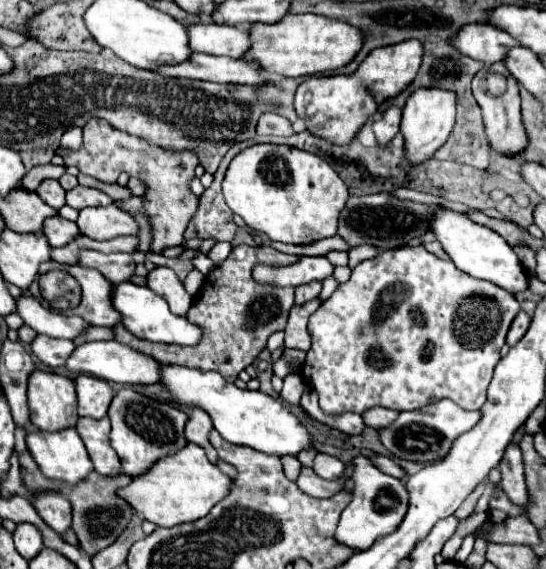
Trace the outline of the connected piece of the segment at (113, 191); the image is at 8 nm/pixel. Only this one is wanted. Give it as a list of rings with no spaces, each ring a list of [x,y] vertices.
[[[81,173],[77,175],[77,179],[79,179],[79,185],[87,185],[87,187],[93,187],[93,189],[99,189],[99,191],[107,193],[113,201],[123,201],[123,199],[129,199],[129,197],[131,197],[129,189],[127,189],[127,187],[121,187],[121,185],[117,185],[117,183],[109,185],[109,183],[97,181],[97,179],[87,177],[87,175],[81,175]]]

